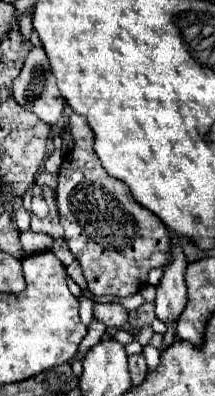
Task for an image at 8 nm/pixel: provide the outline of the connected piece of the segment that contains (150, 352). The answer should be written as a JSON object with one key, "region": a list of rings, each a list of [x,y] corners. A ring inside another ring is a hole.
{"region":[[[147,344],[143,347],[143,354],[146,358],[146,363],[149,371],[155,370],[160,361],[160,351],[153,346]]]}

